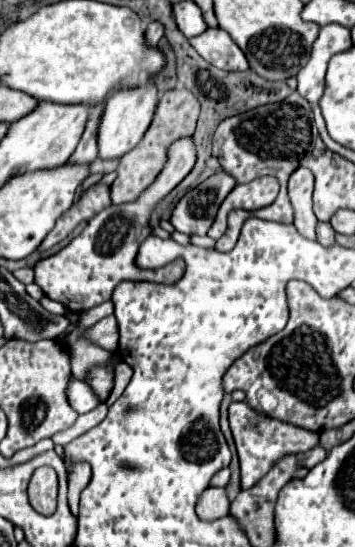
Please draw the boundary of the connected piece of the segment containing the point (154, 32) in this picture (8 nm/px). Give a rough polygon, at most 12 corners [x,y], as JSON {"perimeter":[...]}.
{"perimeter":[[152,22],[146,28],[148,44],[158,44],[164,34],[160,22]]}

